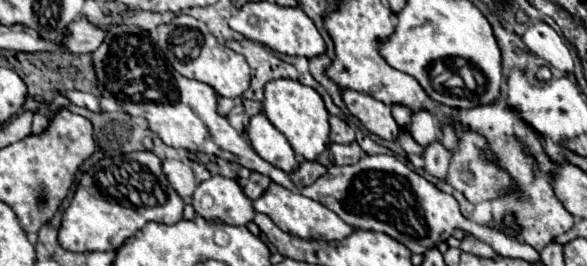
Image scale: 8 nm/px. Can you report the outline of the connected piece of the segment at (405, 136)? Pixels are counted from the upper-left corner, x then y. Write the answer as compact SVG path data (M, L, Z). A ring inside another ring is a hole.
M400 128L400 136L396 138L396 142L404 148L406 154L422 154L422 146L416 144L416 140L412 138L412 134L406 128Z

